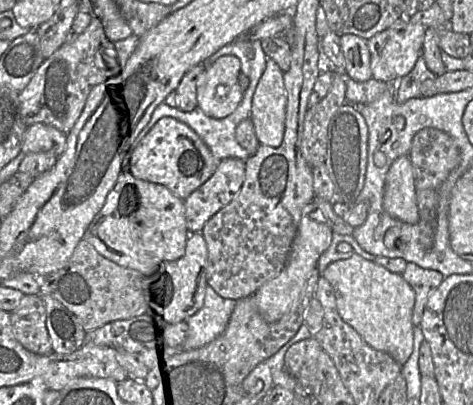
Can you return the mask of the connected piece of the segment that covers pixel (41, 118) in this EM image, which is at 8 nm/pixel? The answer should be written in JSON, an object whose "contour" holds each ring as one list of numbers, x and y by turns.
{"contour":[[90,17,86,29,72,42,64,43,51,56,44,59,26,87,19,92,19,111,25,126,43,123,67,134,84,107,90,91,107,81,117,70,118,50,96,20]]}

